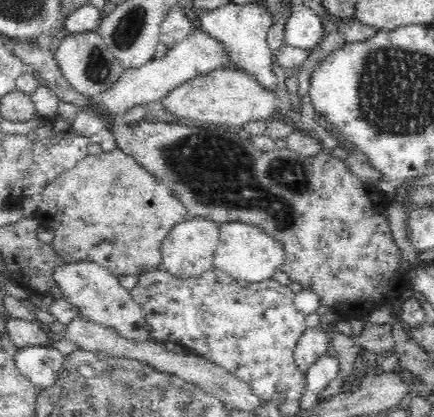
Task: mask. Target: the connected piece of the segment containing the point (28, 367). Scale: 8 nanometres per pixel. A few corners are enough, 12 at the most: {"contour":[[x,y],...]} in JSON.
{"contour":[[52,346],[21,348],[22,375],[38,391],[57,384],[65,356]]}

